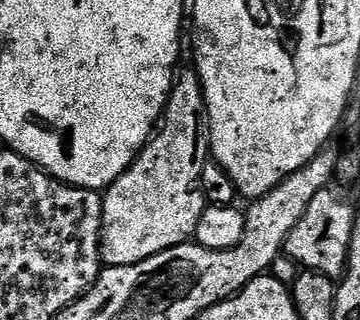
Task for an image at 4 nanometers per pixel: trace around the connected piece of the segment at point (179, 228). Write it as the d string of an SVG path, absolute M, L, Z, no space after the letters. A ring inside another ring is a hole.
M189 72L176 79L169 93L169 105L159 123L159 129L145 143L137 160L110 184L101 199L101 260L106 267L134 266L159 252L188 243L199 224L199 216L206 208L204 194L199 187L205 163L210 161L209 109L205 93L196 73Z

